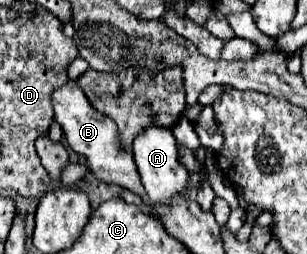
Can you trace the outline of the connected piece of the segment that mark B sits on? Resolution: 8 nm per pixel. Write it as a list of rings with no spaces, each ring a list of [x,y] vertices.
[[[67,81],[65,85],[61,85],[59,89],[55,89],[53,97],[53,111],[55,111],[55,121],[61,125],[69,147],[83,155],[91,167],[91,173],[107,183],[115,183],[121,187],[131,189],[133,193],[137,193],[145,203],[153,205],[151,201],[147,201],[143,185],[139,181],[139,173],[135,169],[135,161],[133,155],[123,151],[119,145],[119,131],[117,125],[113,125],[113,121],[105,115],[101,115],[97,109],[93,109],[85,97],[85,93],[81,93],[81,87],[77,85],[77,81]]]

